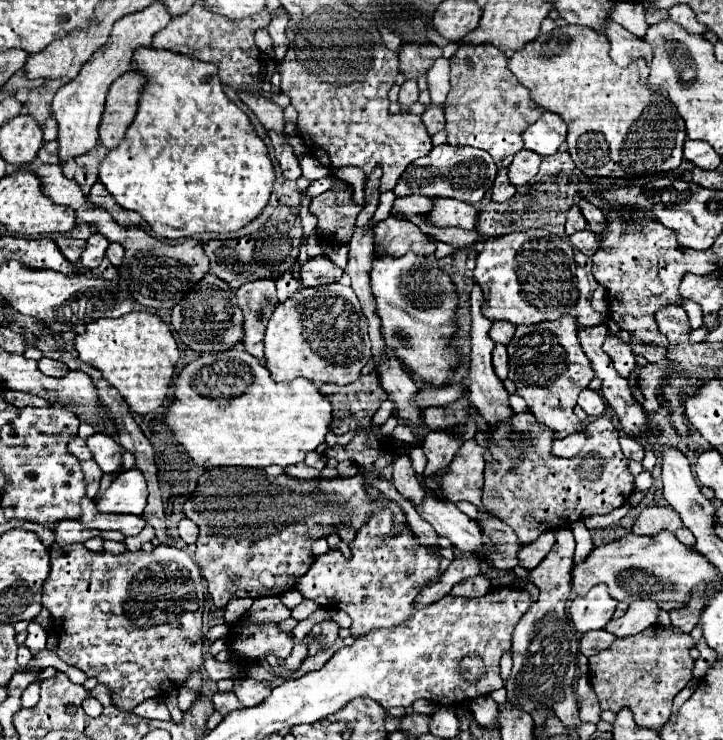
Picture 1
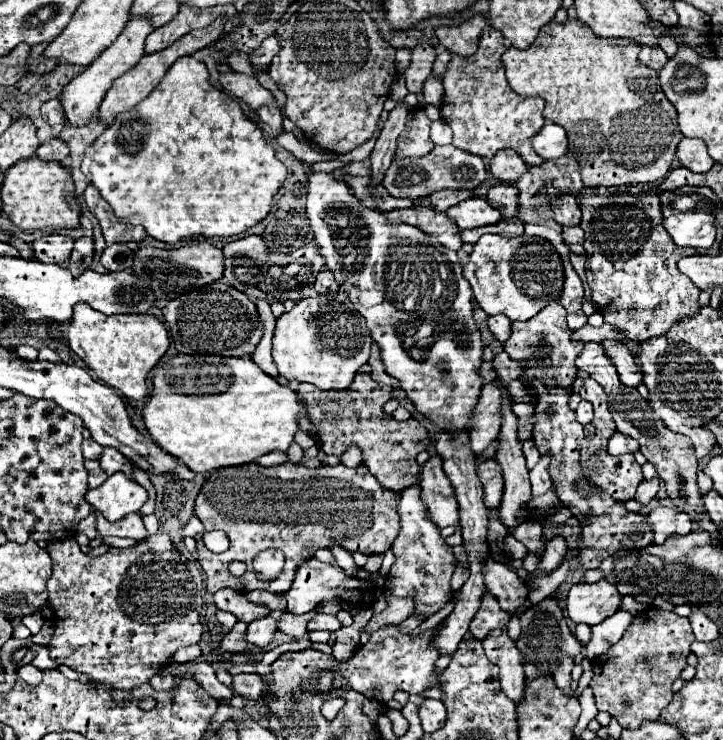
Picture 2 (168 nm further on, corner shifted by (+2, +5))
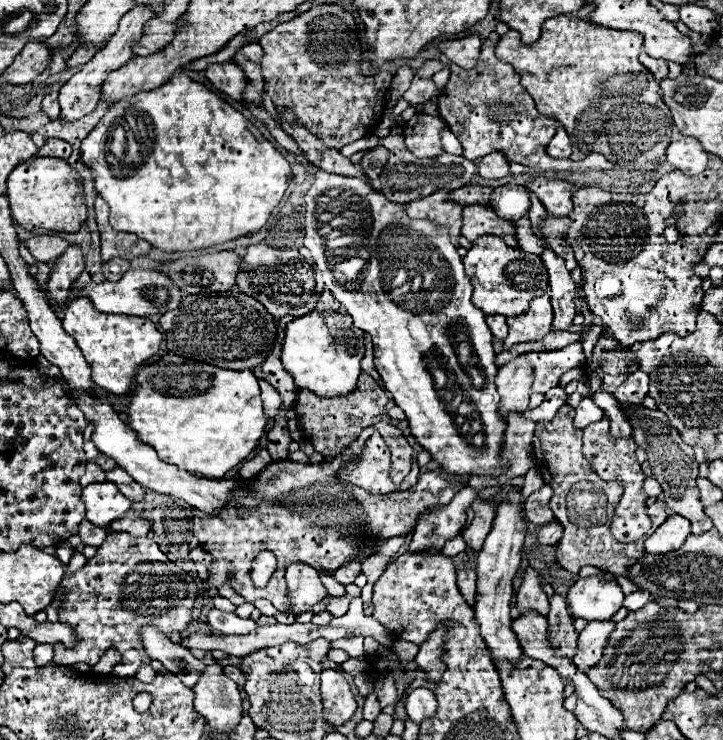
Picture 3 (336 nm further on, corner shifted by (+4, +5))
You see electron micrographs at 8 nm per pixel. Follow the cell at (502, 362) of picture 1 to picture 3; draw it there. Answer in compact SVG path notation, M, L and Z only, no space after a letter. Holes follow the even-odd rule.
M572 343L560 351L548 353L526 353L524 355L534 365L534 393L546 395L552 387L558 385L562 373L570 371L572 367L582 367L586 357L582 351L582 343Z

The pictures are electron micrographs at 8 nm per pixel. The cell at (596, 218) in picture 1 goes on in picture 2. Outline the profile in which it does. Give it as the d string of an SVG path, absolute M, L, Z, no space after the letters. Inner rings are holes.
M572 19L572 21L564 21L564 23L546 23L536 41L520 51L520 49L506 49L506 53L502 55L502 63L506 67L506 77L508 77L508 83L516 89L516 93L520 93L522 97L542 97L546 101L546 109L544 109L544 117L550 119L552 123L558 123L566 129L566 135L568 135L568 151L570 151L570 157L574 157L578 161L578 165L582 167L582 183L584 183L584 189L586 187L595 186L619 186L623 184L638 184L648 183L648 181L658 181L662 177L666 177L666 173L670 171L670 165L676 157L676 147L682 139L682 133L678 129L678 119L676 119L676 109L672 107L672 103L666 99L664 91L660 89L658 85L658 71L654 69L648 69L646 65L640 63L638 59L638 53L640 53L640 47L628 39L604 39L604 37L598 37L592 33L592 29L584 23L580 23L578 19Z

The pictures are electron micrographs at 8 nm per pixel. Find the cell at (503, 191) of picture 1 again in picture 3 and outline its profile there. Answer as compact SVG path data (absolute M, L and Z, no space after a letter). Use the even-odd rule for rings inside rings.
M508 183L508 185L496 187L492 191L490 207L498 213L498 217L516 223L530 209L528 189L524 185L518 185L518 183Z

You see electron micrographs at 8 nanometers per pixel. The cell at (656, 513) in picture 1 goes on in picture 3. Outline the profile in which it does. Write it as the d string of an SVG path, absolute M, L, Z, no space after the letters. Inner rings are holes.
M670 515L666 523L662 523L646 541L644 549L646 553L670 553L686 541L690 535L690 521L682 519L678 515Z

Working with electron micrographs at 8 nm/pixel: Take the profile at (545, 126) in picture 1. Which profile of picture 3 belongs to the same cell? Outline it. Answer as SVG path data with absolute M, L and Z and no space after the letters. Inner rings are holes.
M562 127L556 129L556 135L548 143L548 155L552 155L552 157L570 157L572 155L572 145L568 147L566 129L562 129Z

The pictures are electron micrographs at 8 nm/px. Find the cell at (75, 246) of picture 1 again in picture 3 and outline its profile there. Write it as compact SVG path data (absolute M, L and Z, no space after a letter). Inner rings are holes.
M34 235L24 245L36 257L36 261L42 261L42 263L56 261L68 247L68 243L58 235Z

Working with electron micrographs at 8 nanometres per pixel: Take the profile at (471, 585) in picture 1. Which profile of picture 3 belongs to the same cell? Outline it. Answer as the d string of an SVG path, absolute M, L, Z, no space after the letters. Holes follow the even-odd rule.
M458 569L458 589L462 591L468 605L474 605L476 595L476 571L474 569Z

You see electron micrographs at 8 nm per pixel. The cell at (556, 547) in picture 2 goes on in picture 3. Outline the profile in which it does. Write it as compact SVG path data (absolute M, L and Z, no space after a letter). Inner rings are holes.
M552 521L552 523L548 523L548 525L544 525L542 529L540 529L540 533L538 533L538 541L542 543L542 545L556 545L558 541L560 541L560 537L562 537L562 525L558 523L558 521Z

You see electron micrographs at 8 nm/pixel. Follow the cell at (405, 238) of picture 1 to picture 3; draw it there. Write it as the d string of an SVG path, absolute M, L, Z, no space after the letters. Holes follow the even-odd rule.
M438 191L424 199L416 199L406 205L406 213L416 219L430 219L450 231L452 243L458 247L460 229L462 229L462 209L464 205L452 201L448 191Z

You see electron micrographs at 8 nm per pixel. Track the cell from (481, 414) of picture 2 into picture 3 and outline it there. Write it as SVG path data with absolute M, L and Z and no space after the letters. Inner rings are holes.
M522 355L500 367L496 375L496 385L498 393L502 395L500 403L502 415L508 415L510 411L524 413L528 409L528 399L532 395L532 381L534 375L530 361L524 359Z

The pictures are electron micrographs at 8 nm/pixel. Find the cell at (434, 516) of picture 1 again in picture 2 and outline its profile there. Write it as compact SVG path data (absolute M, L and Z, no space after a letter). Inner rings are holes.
M488 559L488 567L484 567L484 581L488 583L488 591L500 601L500 607L508 613L516 613L518 607L526 601L526 587L520 577L508 569L506 563Z

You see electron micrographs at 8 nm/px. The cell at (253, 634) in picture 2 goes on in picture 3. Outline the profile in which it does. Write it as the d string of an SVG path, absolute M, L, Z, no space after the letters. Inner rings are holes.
M212 607L208 611L206 623L212 627L212 631L224 633L224 635L244 635L244 633L250 633L256 629L256 623L252 619L242 619L236 613L220 611L216 607Z

